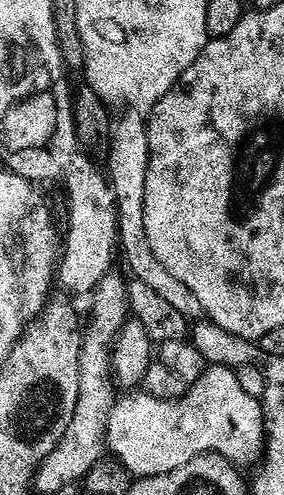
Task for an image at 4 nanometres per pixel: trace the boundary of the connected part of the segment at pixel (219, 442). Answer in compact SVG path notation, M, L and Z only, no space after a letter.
M209 365L198 376L198 380L187 387L180 406L171 406L156 396L122 399L113 407L107 426L107 449L116 453L121 467L136 478L149 478L162 471L170 471L186 460L200 454L220 454L233 464L241 464L251 450L256 450L266 442L266 419L261 399L250 396L238 384L236 370L228 366Z

